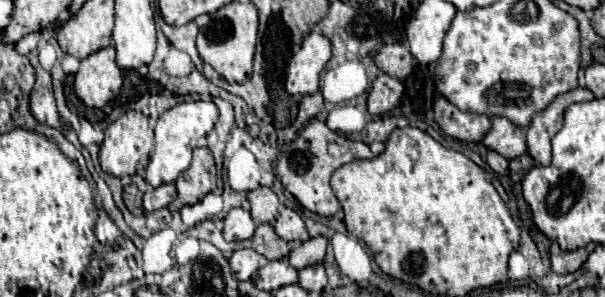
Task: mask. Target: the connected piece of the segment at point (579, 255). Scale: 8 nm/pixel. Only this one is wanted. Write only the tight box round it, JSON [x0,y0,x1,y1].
[550,242,588,274]

